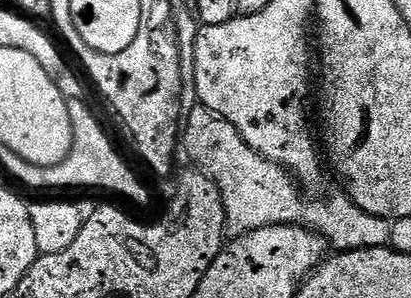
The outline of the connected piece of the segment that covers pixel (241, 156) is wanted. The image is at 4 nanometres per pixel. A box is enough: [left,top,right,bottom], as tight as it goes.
[180,104,391,252]

